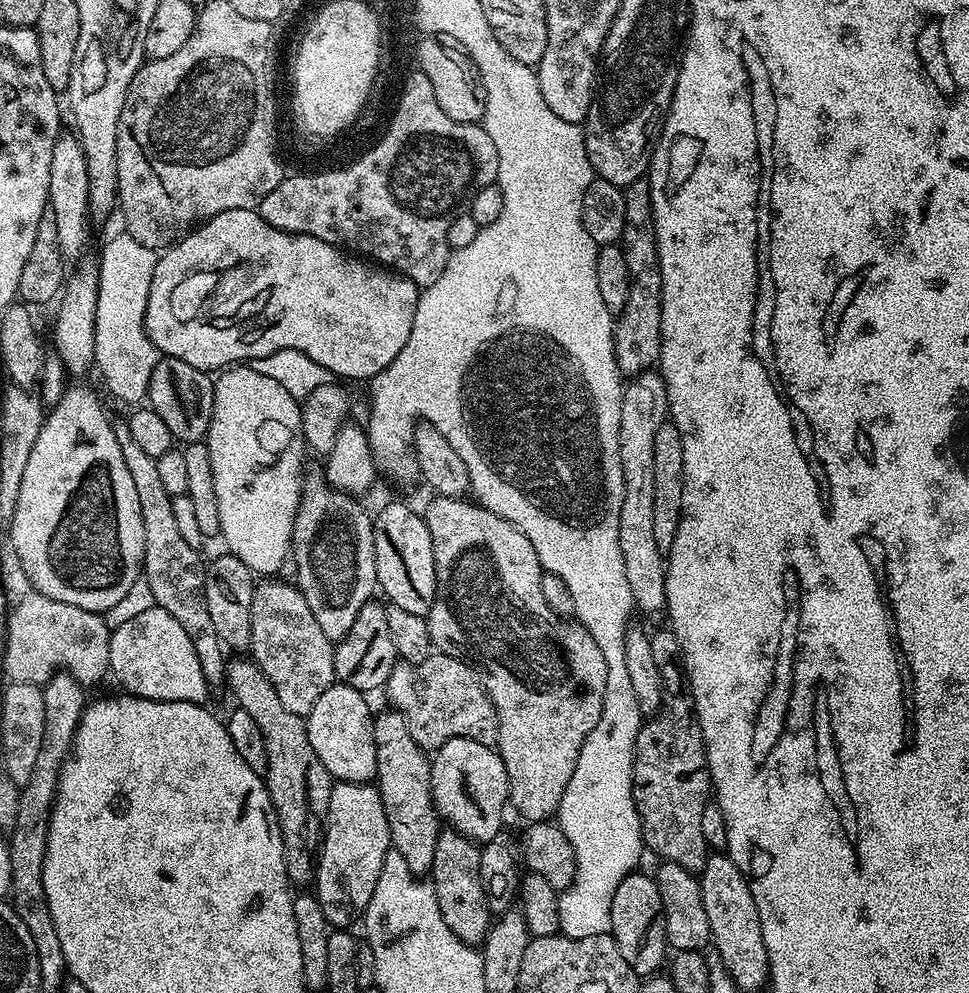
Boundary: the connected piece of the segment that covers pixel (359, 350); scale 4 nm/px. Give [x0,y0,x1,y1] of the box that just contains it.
[144,208,421,382]

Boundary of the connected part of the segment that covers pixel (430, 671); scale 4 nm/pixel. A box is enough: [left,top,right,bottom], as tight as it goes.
[386,654,498,750]

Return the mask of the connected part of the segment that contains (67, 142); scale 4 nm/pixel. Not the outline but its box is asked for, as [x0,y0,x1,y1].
[47,134,90,262]

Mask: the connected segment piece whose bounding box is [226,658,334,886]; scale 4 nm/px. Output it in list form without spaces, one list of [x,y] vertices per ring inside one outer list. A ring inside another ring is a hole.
[[[229,659],[226,664],[226,688],[236,695],[239,711],[250,714],[266,738],[268,770],[266,783],[272,805],[278,818],[280,837],[284,843],[284,865],[293,885],[308,886],[316,879],[316,858],[324,840],[324,819],[328,816],[330,794],[334,783],[332,775],[322,766],[314,746],[310,746],[305,717],[290,714],[278,699],[270,678],[262,674],[255,660]]]

